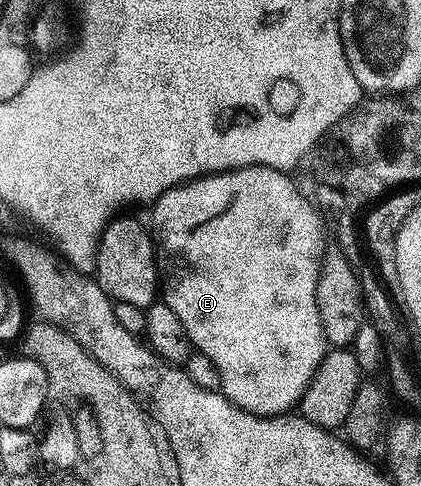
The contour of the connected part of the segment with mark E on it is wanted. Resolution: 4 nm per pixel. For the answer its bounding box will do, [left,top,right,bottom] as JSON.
[150,162,326,416]

